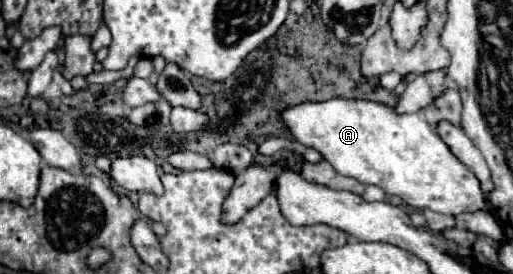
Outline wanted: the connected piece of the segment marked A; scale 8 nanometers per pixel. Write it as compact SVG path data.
M329 99L285 109L283 121L301 145L317 149L337 173L377 185L387 195L399 195L409 207L431 209L453 217L487 207L475 173L437 137L423 113L397 115L391 107L375 101Z

